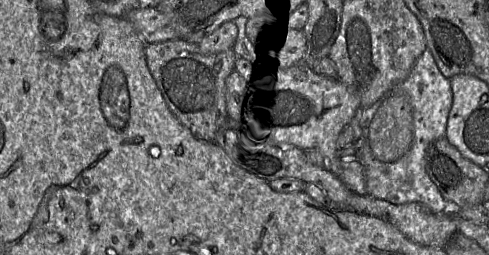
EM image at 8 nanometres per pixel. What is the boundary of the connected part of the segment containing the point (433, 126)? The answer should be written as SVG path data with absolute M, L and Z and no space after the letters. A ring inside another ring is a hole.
M426 48L403 82L373 105L360 108L363 146L357 150L356 158L364 167L367 195L393 204L423 204L434 213L449 211L448 202L427 173L426 151L433 141L446 135L452 103L450 79L441 73Z

